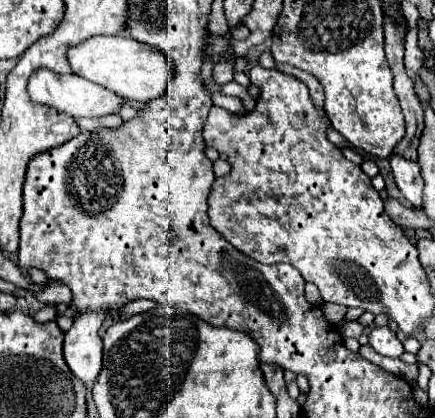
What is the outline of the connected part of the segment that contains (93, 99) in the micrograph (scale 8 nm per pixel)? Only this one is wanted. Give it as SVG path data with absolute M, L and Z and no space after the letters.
M39 68L35 70L31 76L29 76L29 84L27 84L27 92L29 92L29 98L35 102L35 104L45 104L45 106L53 106L55 110L59 112L65 112L69 116L105 116L105 114L111 114L111 112L119 112L119 108L125 104L121 96L117 96L115 92L95 84L95 82L89 82L89 80L83 80L75 74L55 74L47 68Z

